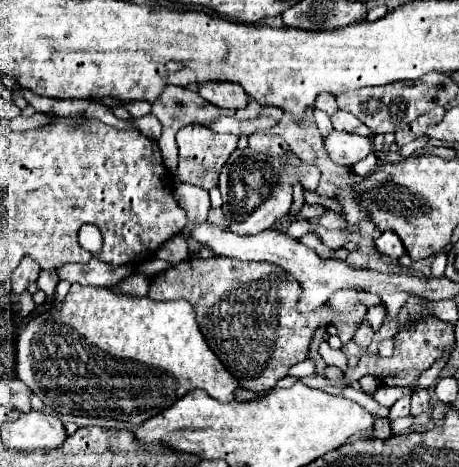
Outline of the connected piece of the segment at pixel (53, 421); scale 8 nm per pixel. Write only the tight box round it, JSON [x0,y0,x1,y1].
[2,411,66,451]

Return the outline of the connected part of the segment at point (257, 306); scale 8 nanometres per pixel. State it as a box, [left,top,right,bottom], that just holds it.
[148,257,340,391]

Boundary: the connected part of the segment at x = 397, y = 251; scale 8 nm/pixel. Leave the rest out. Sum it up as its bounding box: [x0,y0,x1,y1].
[376,231,406,259]

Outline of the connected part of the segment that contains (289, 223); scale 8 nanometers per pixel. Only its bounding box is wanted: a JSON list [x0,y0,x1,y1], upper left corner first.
[282,219,314,238]

